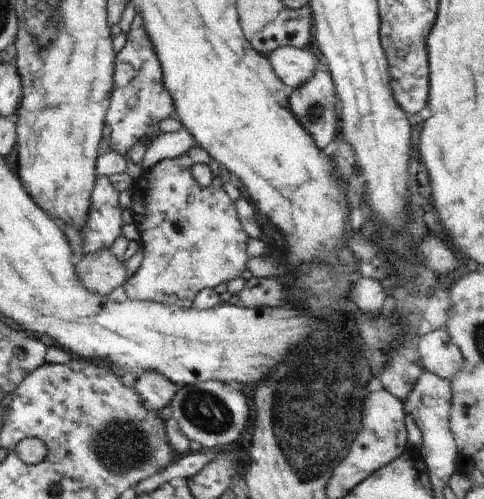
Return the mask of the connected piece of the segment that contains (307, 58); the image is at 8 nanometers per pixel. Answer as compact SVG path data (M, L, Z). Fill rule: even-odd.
M285 46L270 52L267 58L276 76L285 84L286 89L300 88L306 80L314 76L316 66L320 64L318 58L309 48L294 48Z

